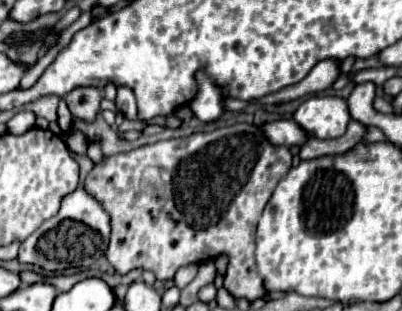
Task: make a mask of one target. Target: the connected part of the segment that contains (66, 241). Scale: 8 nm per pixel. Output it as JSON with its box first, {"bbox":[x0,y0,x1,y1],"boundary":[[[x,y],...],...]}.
{"bbox":[18,188,110,270],"boundary":[[[76,188],[72,194],[64,196],[58,214],[42,222],[42,226],[22,242],[18,260],[26,264],[36,264],[44,270],[66,270],[66,268],[86,270],[106,254],[108,238],[110,238],[108,212],[84,188]]]}

